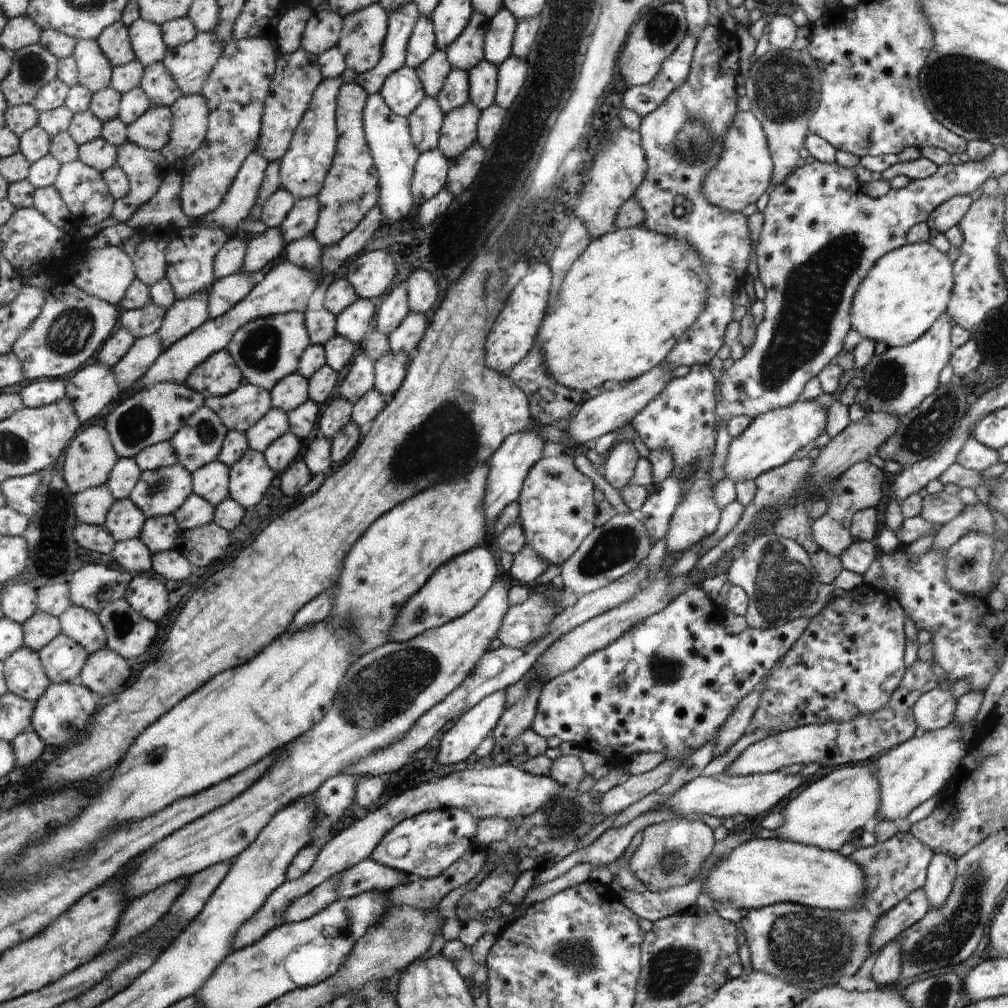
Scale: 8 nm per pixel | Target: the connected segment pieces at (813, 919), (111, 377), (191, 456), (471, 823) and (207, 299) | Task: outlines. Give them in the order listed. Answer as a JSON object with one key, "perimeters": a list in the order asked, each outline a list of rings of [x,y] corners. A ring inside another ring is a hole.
{"perimeters":[[[[899,830],[885,842],[863,847],[857,844],[856,850],[849,856],[863,869],[864,892],[857,898],[855,907],[843,911],[812,908],[796,903],[776,903],[761,909],[747,911],[740,919],[740,928],[746,936],[750,949],[750,960],[754,971],[786,979],[791,985],[796,985],[808,991],[818,988],[838,986],[842,978],[854,976],[858,969],[872,956],[873,933],[877,921],[907,898],[912,891],[926,887],[927,870],[934,858],[935,852],[923,841],[916,838],[910,831]]],[[[100,362],[80,369],[67,385],[68,397],[84,424],[98,418],[108,404],[115,405],[123,395],[116,373]]],[[[206,404],[172,442],[183,465],[199,471],[220,458],[229,431],[219,413]]],[[[441,808],[408,817],[387,832],[379,846],[372,851],[370,859],[420,879],[437,877],[474,846],[479,820],[467,810],[457,808]]],[[[211,291],[178,300],[166,315],[162,328],[158,331],[165,350],[186,339],[211,316]]]]}

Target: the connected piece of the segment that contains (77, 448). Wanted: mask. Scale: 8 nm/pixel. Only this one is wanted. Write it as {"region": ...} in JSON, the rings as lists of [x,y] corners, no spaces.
{"region":[[[94,424],[76,436],[66,450],[66,455],[62,474],[69,490],[76,496],[94,487],[109,484],[111,474],[115,471],[116,465],[121,459],[112,440],[111,432],[102,424]]]}

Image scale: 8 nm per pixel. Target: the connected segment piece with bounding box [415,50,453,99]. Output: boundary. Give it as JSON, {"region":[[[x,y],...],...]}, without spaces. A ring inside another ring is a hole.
{"region":[[[436,50],[430,59],[415,70],[426,90],[426,97],[437,98],[452,69],[447,52]]]}

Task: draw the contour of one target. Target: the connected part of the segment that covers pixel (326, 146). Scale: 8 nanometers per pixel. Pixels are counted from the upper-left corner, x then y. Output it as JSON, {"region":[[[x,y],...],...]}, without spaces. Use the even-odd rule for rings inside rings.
{"region":[[[340,77],[322,79],[313,92],[312,100],[299,120],[286,154],[279,160],[279,183],[296,199],[316,197],[320,194],[327,175],[330,174],[332,159],[338,150],[338,96],[344,84]]]}

